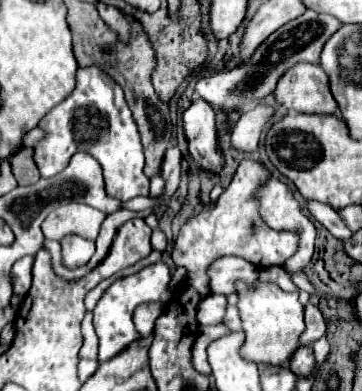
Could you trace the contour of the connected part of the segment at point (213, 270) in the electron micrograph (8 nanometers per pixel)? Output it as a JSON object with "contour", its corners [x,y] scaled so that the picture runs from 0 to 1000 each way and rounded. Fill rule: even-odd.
{"contour":[[[613,657],[597,662],[597,673],[586,673],[575,683],[575,719],[580,719],[580,744],[586,749],[619,749],[619,719],[613,714],[635,714],[635,749],[646,749],[646,708],[674,708],[680,724],[696,724],[702,714],[713,714],[713,688],[702,688],[696,673],[657,662],[657,657]]]}

